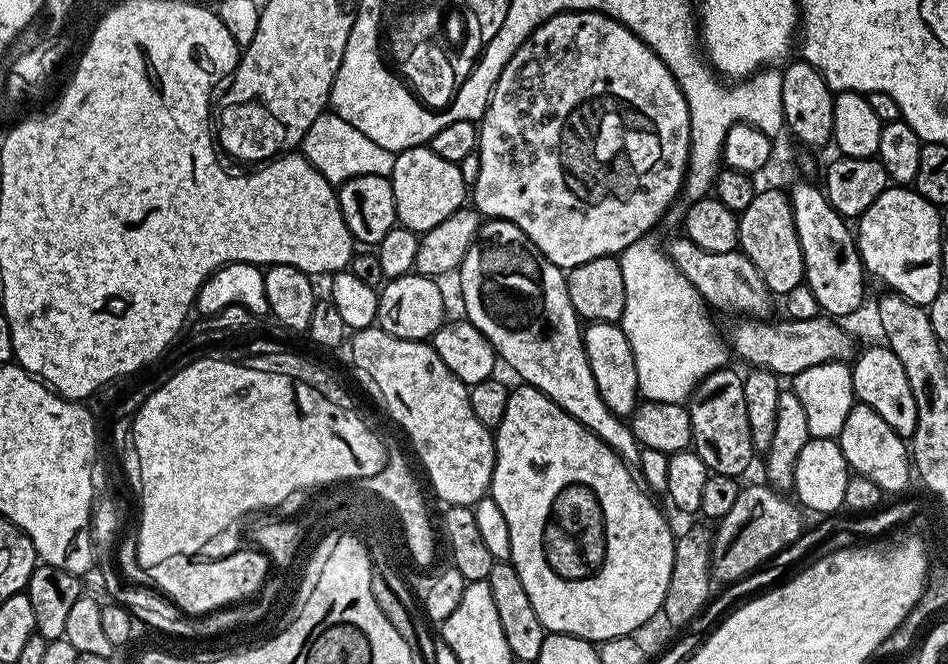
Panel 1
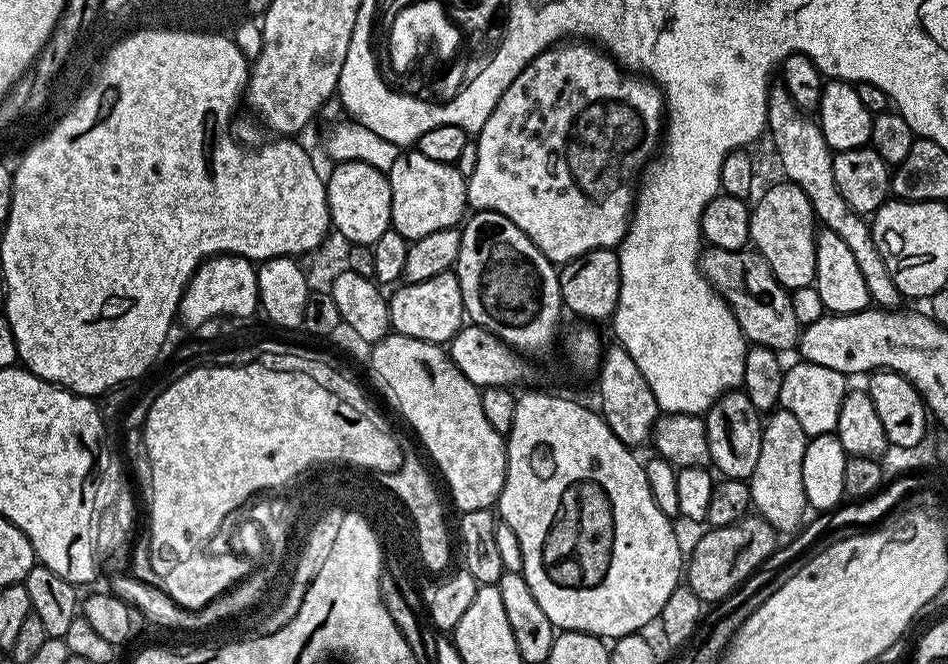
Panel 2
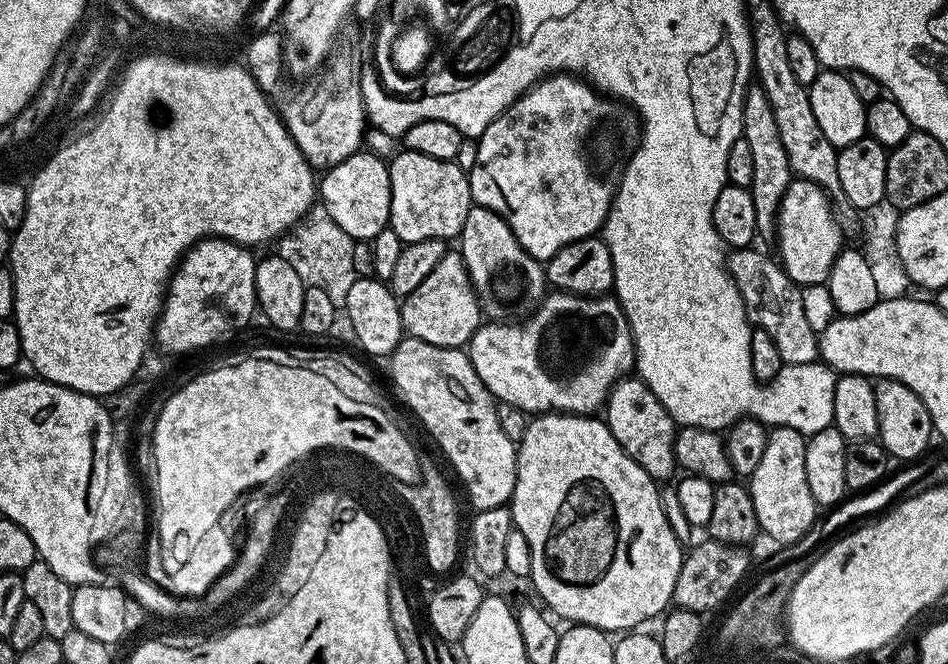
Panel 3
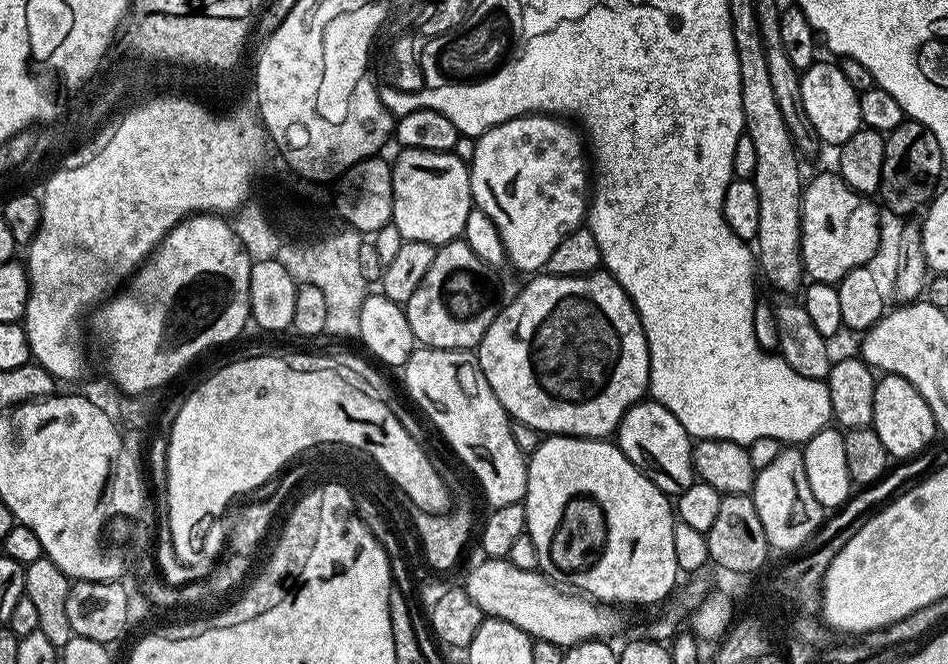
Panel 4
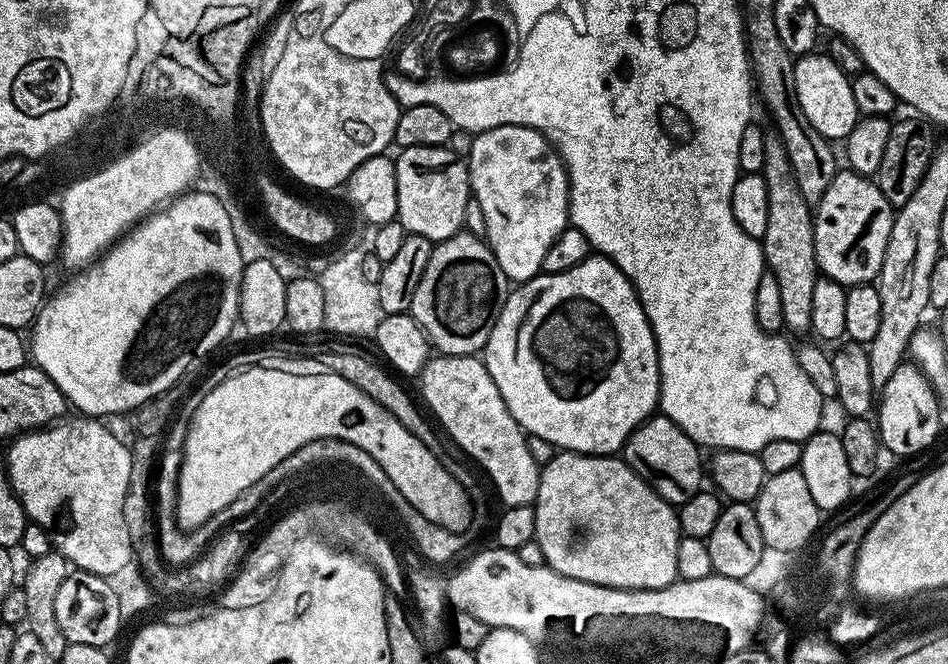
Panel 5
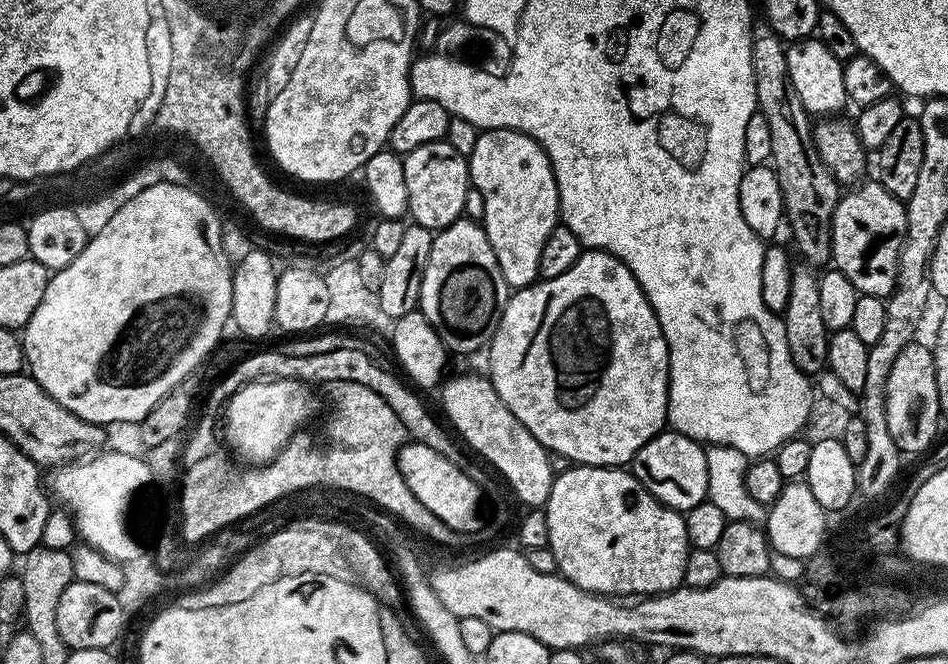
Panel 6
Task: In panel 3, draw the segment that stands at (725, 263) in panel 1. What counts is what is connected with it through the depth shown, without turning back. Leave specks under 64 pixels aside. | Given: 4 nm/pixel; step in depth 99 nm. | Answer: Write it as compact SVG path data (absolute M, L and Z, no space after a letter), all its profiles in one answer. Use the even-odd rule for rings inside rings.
M750 246L733 249L726 258L727 270L734 278L739 293L742 294L748 321L753 327L766 330L770 338L774 339L778 354L787 367L806 368L819 359L819 335L811 329L810 322L803 313L801 287L785 274L783 267L773 257L770 259L754 249Z

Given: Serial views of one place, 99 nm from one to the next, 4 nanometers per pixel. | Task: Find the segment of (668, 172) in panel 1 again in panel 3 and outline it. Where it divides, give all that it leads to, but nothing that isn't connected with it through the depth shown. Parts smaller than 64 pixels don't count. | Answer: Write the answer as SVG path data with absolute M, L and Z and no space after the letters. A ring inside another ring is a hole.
M549 75L533 88L529 88L527 92L523 92L502 115L494 118L494 122L490 122L490 126L486 126L484 133L478 137L477 162L468 172L473 201L477 205L499 214L509 224L514 238L521 244L522 249L528 251L534 259L547 262L551 256L558 254L558 250L562 250L562 246L566 246L570 242L578 242L587 236L595 236L603 229L604 219L608 217L612 199L616 197L616 187L620 185L622 158L636 151L640 143L641 131L640 117L636 115L635 111L625 110L615 99L601 94L579 75Z

